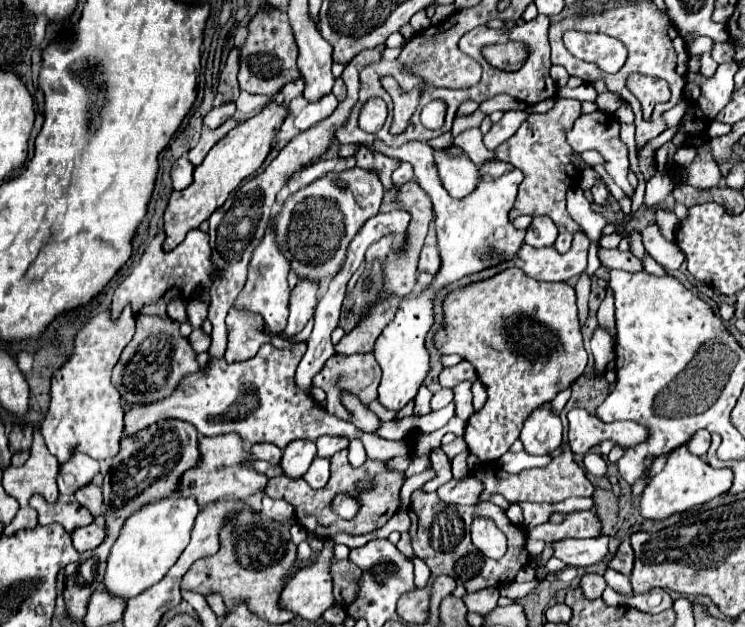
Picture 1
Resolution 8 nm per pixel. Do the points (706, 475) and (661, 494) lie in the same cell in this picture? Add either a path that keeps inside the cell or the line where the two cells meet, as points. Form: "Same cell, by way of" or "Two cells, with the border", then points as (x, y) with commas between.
Same cell, by way of (701, 481), (677, 488)

